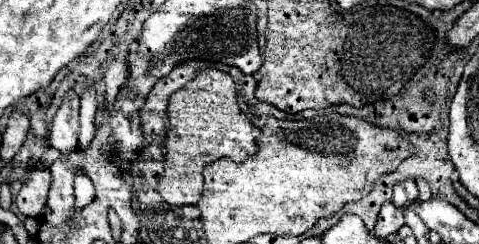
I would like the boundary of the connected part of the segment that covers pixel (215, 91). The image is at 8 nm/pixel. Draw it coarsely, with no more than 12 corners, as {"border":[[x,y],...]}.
{"border":[[200,70],[170,96],[170,206],[198,204],[202,170],[242,164],[258,132],[240,112],[234,80]]}

